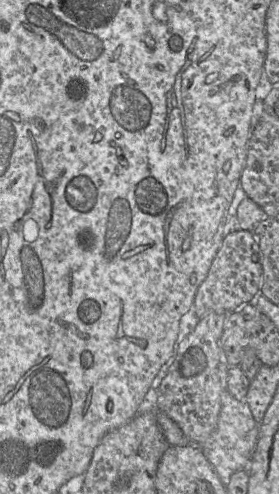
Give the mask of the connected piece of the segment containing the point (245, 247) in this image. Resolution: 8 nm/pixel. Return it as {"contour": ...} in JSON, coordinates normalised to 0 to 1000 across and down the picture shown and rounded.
{"contour":[[[853,464],[799,480],[749,549],[706,585],[692,623],[720,646],[763,632],[828,634],[892,615],[918,597],[935,597],[935,510],[910,474]]]}

